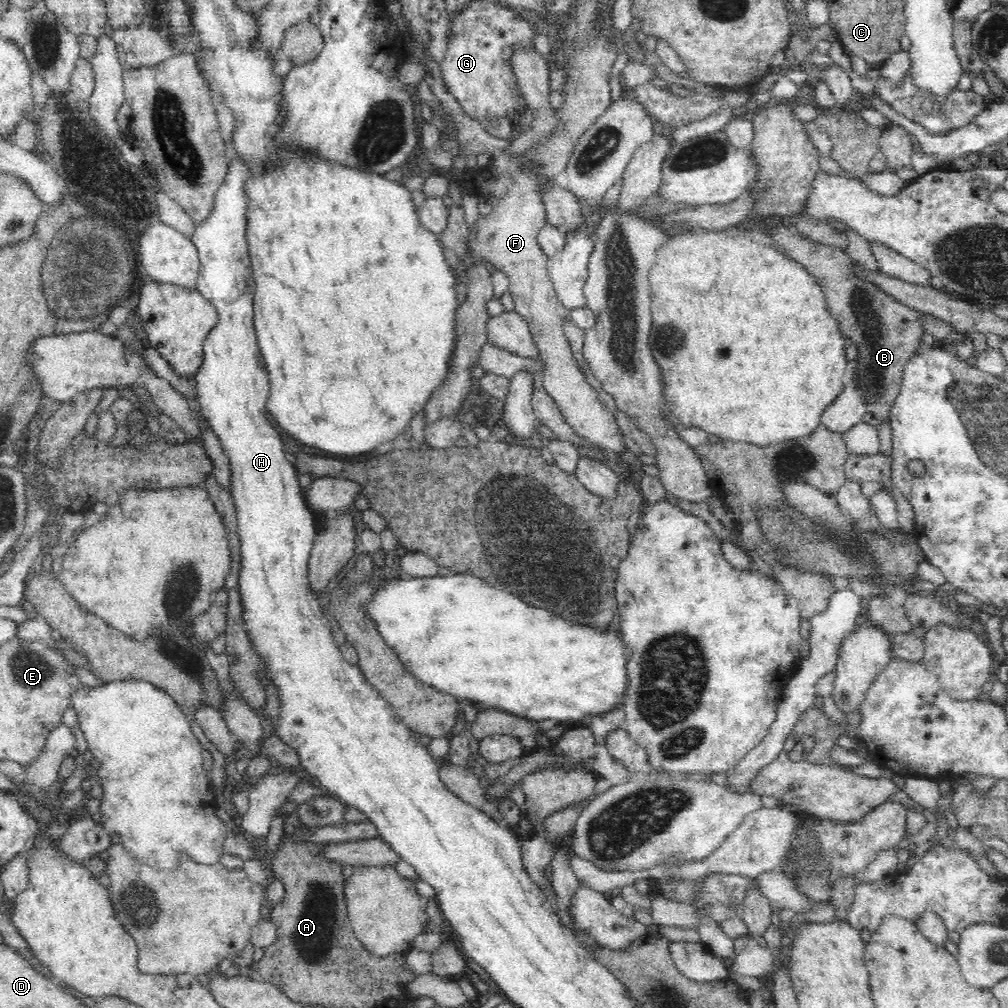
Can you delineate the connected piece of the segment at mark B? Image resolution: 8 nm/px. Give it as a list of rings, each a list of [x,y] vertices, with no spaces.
[[[777,225],[770,230],[769,235],[784,246],[792,259],[803,264],[816,277],[840,333],[857,347],[853,381],[864,393],[867,413],[863,421],[878,429],[880,425],[890,421],[892,407],[901,391],[904,369],[916,356],[920,339],[925,333],[920,312],[896,301],[880,291],[876,285],[856,277],[850,269],[853,260],[844,250],[812,242],[790,226]]]

